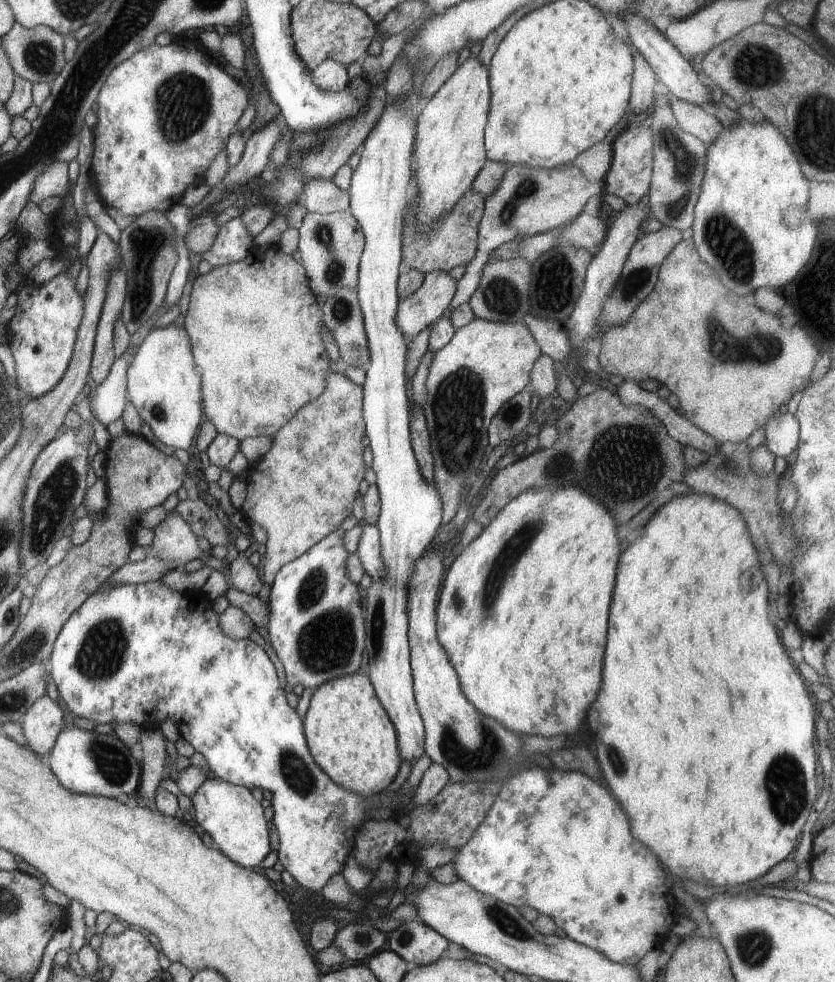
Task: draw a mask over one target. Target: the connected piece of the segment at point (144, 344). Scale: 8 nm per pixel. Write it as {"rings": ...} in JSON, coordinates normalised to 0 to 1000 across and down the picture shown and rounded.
{"rings":[[[206,328],[184,333],[175,344],[165,349],[164,359],[152,377],[152,406],[162,413],[169,428],[180,433],[186,444],[206,456],[230,457],[238,434],[244,428],[241,402],[241,381],[234,370],[226,340],[220,332]]]}

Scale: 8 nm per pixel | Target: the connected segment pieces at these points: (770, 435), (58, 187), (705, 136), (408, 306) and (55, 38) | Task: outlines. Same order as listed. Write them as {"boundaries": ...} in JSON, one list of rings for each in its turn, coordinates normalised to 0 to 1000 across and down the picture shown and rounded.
{"boundaries":[[[[931,419],[920,427],[916,436],[916,450],[920,458],[929,464],[940,466],[953,458],[957,453],[958,433],[952,423]]],[[[67,164],[57,168],[43,182],[36,206],[48,208],[60,201],[75,201],[86,196],[86,186],[81,180],[81,166]]],[[[805,99],[804,111],[819,134],[831,137],[848,149],[868,131],[850,106],[831,106]]],[[[515,276],[498,297],[478,305],[474,330],[487,348],[533,320],[546,299],[547,287],[540,277]]],[[[19,21],[17,26],[5,37],[1,37],[1,40],[2,49],[8,53],[22,77],[40,85],[57,84],[60,86],[81,63],[77,58],[78,38],[60,27],[48,25],[35,30]]]]}

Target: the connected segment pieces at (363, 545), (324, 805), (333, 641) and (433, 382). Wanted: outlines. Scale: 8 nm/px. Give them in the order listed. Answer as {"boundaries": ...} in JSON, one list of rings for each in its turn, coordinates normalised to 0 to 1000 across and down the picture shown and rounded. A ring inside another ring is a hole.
{"boundaries":[[[[436,535],[426,563],[430,564],[434,576],[448,592],[456,592],[462,579],[456,567],[454,538],[450,535]]],[[[177,592],[174,594],[151,594],[132,597],[129,593],[111,603],[96,619],[92,619],[86,627],[74,638],[72,646],[63,656],[63,663],[57,672],[57,683],[62,687],[65,695],[71,703],[73,716],[80,723],[83,729],[95,729],[110,733],[115,737],[141,738],[145,735],[156,735],[164,737],[169,741],[192,739],[199,732],[204,732],[213,738],[217,745],[217,752],[224,754],[232,762],[235,767],[242,767],[250,778],[249,784],[256,786],[262,793],[274,797],[291,800],[303,804],[303,802],[314,802],[323,804],[327,809],[326,820],[329,825],[327,831],[328,841],[334,849],[335,864],[333,864],[333,874],[341,886],[356,897],[357,903],[364,903],[371,908],[381,908],[393,898],[393,895],[406,888],[412,888],[413,876],[424,863],[424,853],[426,843],[438,834],[437,827],[443,821],[467,823],[471,831],[478,831],[484,828],[486,818],[495,812],[495,807],[483,810],[477,814],[474,805],[471,809],[460,809],[459,807],[447,812],[437,812],[420,804],[405,800],[380,778],[371,766],[364,743],[364,734],[354,726],[354,722],[347,720],[343,714],[343,704],[335,699],[331,680],[319,662],[301,651],[279,651],[274,649],[266,641],[260,625],[254,620],[254,615],[244,605],[240,603],[223,604],[214,603],[199,596],[195,592]]],[[[410,538],[402,539],[400,542],[392,544],[383,552],[380,552],[371,560],[368,560],[362,566],[353,568],[345,574],[341,574],[329,587],[329,592],[325,597],[325,603],[322,605],[322,634],[320,635],[321,646],[323,648],[323,656],[329,662],[333,670],[338,673],[340,677],[340,682],[343,685],[344,695],[353,700],[354,698],[362,698],[364,701],[380,702],[384,697],[393,695],[394,692],[404,691],[405,689],[412,687],[424,687],[426,682],[431,680],[434,676],[434,666],[436,666],[437,660],[437,629],[436,629],[436,613],[431,608],[431,601],[429,601],[429,596],[422,593],[417,589],[416,584],[416,570],[418,567],[417,560],[412,557],[411,547],[413,540]]],[[[570,324],[546,335],[539,348],[522,357],[511,385],[513,405],[505,419],[511,428],[516,459],[521,470],[520,494],[531,511],[529,534],[544,527],[551,512],[558,505],[564,487],[578,477],[587,457],[586,432],[588,428],[607,407],[625,396],[635,394],[637,374],[648,360],[647,351],[630,331],[623,328],[600,329]]]]}

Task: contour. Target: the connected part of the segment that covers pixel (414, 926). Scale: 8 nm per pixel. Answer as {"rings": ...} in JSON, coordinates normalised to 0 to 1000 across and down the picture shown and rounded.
{"rings":[[[503,937],[486,938],[465,951],[465,965],[485,979],[514,983],[532,974],[537,956]]]}

